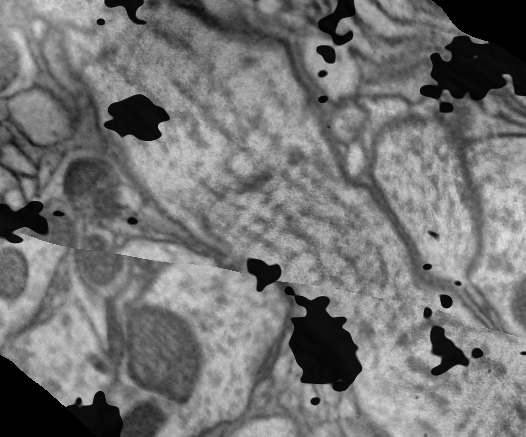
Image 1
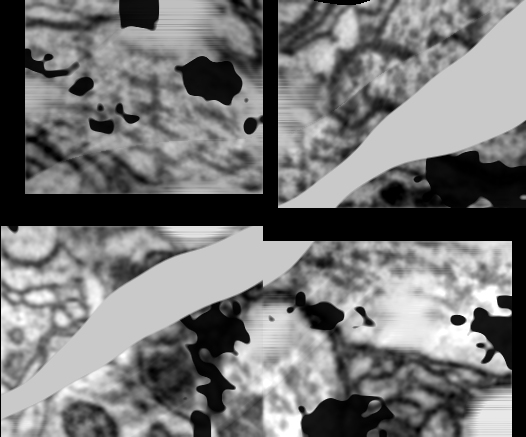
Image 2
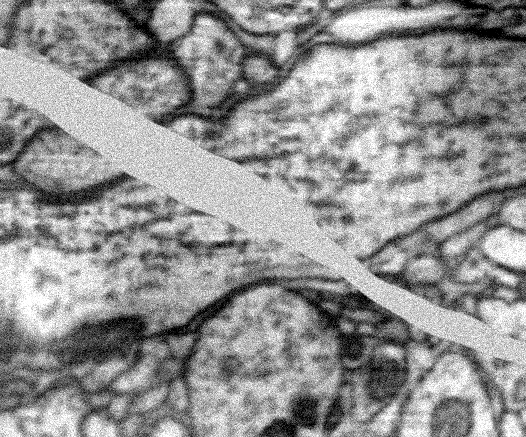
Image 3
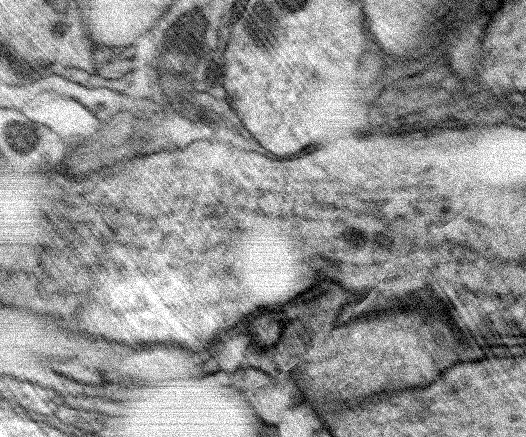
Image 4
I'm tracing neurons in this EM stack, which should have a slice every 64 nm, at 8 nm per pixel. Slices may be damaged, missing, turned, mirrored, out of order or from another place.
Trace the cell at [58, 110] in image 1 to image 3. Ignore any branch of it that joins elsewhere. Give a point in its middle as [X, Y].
[519, 252]

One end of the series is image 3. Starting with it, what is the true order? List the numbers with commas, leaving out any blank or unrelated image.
3, 4, 2, 1

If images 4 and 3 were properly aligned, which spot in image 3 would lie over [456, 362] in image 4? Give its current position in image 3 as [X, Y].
[17, 161]

